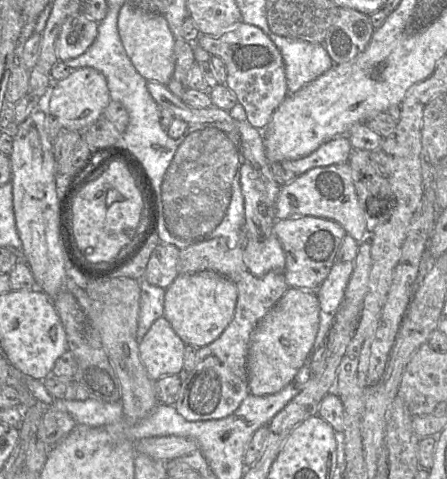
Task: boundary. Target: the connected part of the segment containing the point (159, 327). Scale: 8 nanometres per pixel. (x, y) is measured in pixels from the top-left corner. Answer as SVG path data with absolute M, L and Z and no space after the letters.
M165 316L158 318L139 342L142 362L149 377L156 381L183 371L186 344Z

